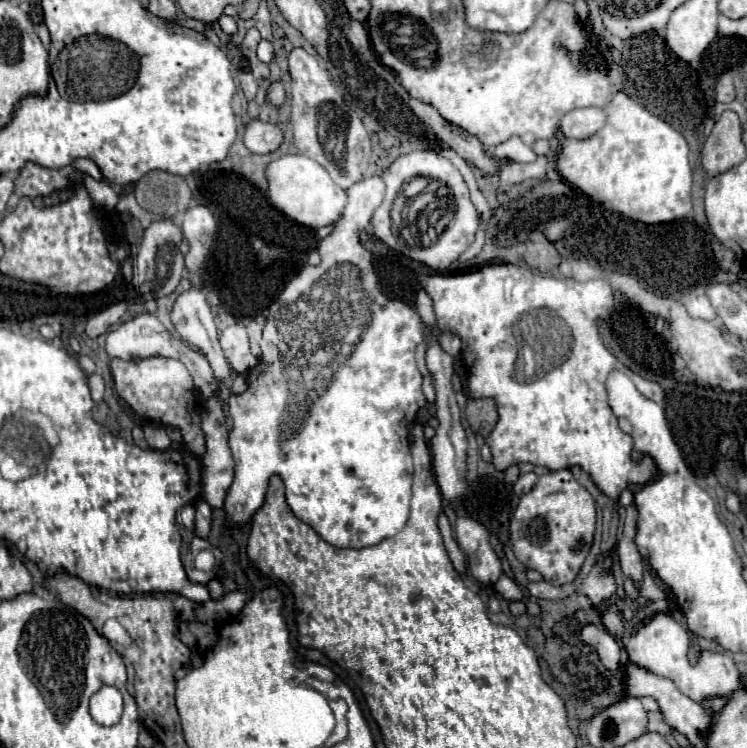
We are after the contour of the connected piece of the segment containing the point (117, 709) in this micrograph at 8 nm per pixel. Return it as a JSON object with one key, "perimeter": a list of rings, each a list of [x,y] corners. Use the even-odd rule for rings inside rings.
{"perimeter":[[[102,687],[90,699],[90,715],[100,725],[116,725],[122,717],[122,695],[116,687]]]}

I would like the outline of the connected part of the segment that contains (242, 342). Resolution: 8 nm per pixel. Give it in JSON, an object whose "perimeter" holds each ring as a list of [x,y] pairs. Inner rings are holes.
{"perimeter":[[[242,325],[226,327],[222,331],[220,343],[222,343],[222,351],[224,351],[226,359],[230,361],[230,365],[234,367],[234,371],[248,373],[252,367],[256,367],[258,359],[250,353],[246,327],[242,327]]]}

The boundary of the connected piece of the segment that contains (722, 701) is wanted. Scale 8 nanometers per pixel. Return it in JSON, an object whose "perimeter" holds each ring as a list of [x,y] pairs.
{"perimeter":[[[708,697],[702,701],[702,707],[706,711],[712,711],[712,713],[720,713],[728,703],[728,697]]]}

